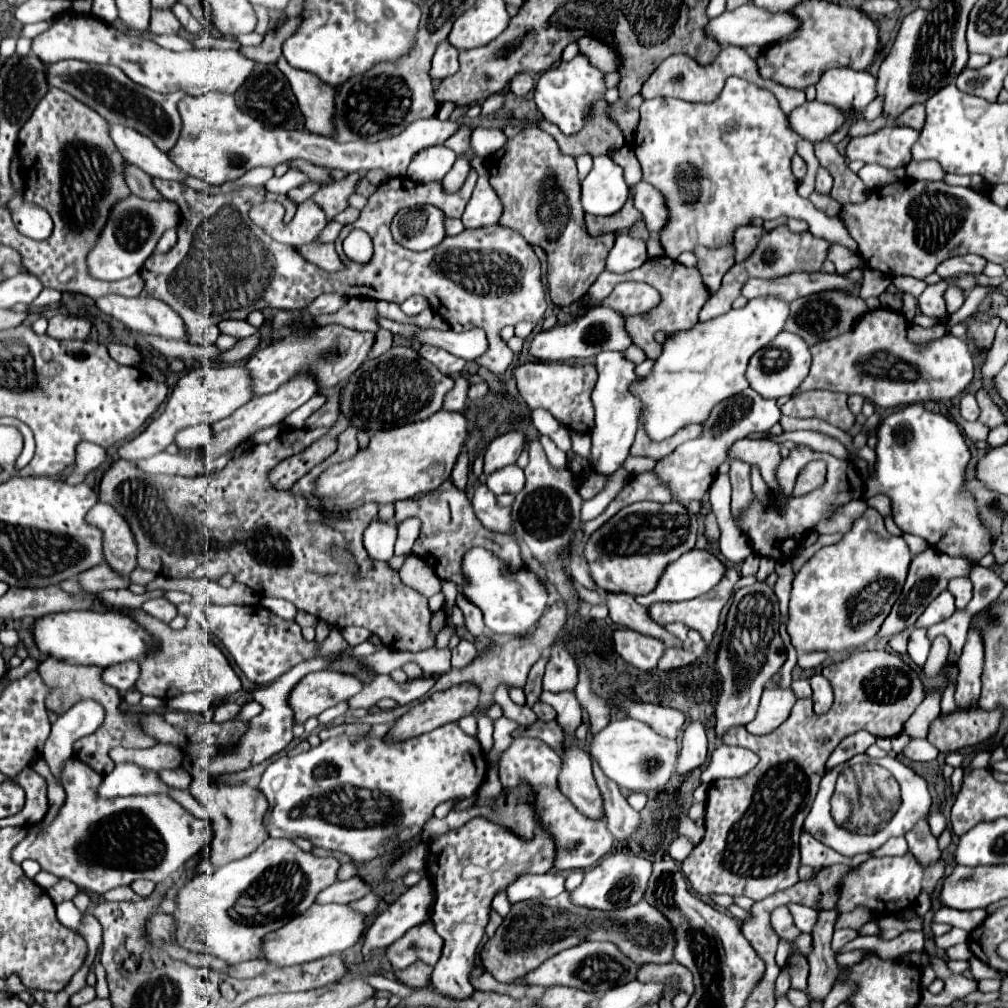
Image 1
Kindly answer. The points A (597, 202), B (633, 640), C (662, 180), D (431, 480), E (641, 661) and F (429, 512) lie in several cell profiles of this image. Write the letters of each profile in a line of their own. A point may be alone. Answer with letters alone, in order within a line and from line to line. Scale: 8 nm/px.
A
B E
C
D
F

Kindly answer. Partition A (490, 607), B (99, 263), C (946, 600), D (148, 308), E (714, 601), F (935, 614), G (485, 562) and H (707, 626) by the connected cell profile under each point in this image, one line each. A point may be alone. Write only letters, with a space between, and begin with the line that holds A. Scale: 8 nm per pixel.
A G
B
C F
D
E H

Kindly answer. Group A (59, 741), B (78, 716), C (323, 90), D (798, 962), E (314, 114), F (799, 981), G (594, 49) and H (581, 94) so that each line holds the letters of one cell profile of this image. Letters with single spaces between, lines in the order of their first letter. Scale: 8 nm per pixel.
A B
C E
D F
G
H

